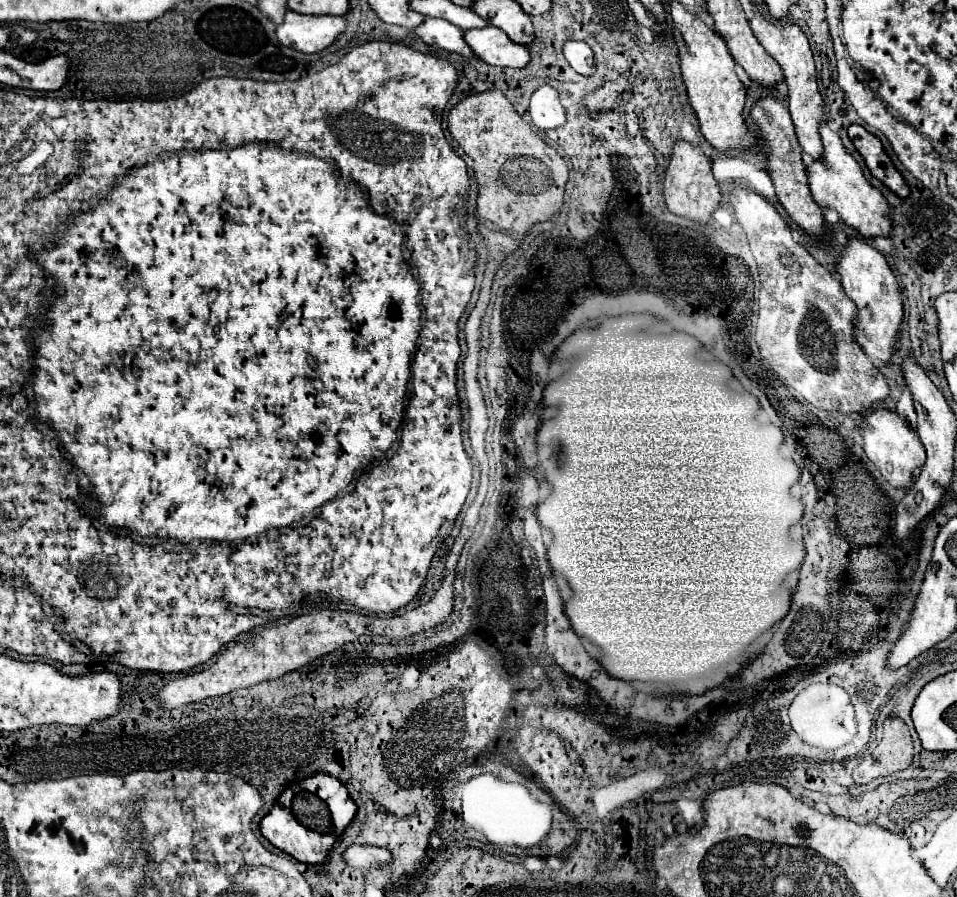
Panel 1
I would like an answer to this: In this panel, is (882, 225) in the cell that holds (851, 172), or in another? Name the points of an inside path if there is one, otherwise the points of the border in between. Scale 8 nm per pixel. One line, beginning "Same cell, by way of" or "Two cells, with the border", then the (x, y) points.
Same cell, by way of (848, 192), (873, 219), (883, 224)

